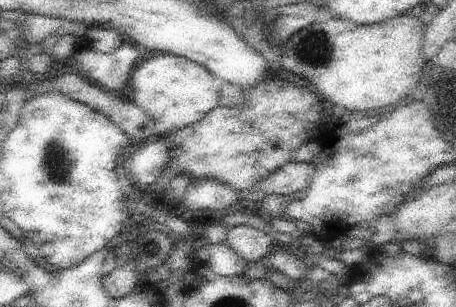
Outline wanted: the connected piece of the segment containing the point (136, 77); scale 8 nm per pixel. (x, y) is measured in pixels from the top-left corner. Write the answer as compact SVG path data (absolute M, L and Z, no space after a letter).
M158 54L140 62L129 82L133 103L154 121L155 138L168 138L172 132L200 122L221 104L221 81L201 64L175 54Z

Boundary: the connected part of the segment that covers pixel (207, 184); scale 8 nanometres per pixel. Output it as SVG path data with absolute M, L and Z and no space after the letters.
M216 178L190 180L180 209L210 210L222 212L238 202L238 190Z

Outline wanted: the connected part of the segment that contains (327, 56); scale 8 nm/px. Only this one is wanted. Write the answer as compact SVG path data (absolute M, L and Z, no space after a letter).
M409 13L368 26L356 24L346 18L333 17L322 23L311 24L288 38L281 46L282 66L314 84L325 97L327 106L340 106L350 112L378 112L384 106L396 105L416 88L422 76L422 68L426 66L422 52L426 28L427 25L420 17Z

